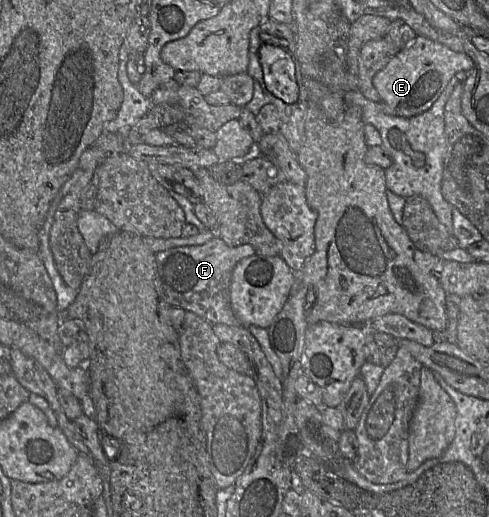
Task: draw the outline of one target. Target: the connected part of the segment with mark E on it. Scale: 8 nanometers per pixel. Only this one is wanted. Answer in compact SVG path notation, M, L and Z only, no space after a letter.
M417 36L373 76L372 83L378 91L379 103L385 113L412 117L428 110L458 72L469 72L473 68L473 60L465 53L453 51L439 42Z

